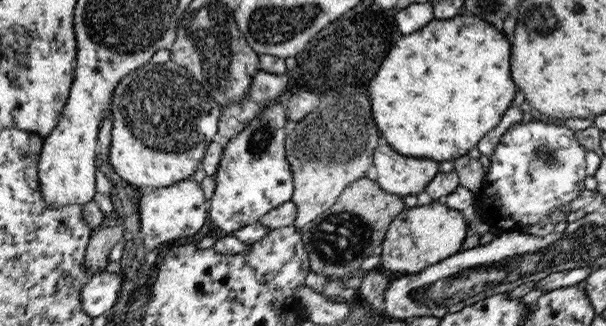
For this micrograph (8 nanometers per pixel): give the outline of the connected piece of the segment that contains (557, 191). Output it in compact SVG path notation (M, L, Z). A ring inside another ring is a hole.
M526 117L525 121L507 129L490 159L490 166L485 172L484 185L478 195L477 210L490 231L517 231L532 224L543 222L552 211L567 205L586 190L585 147L580 145L575 132L566 126L549 125L539 120Z

